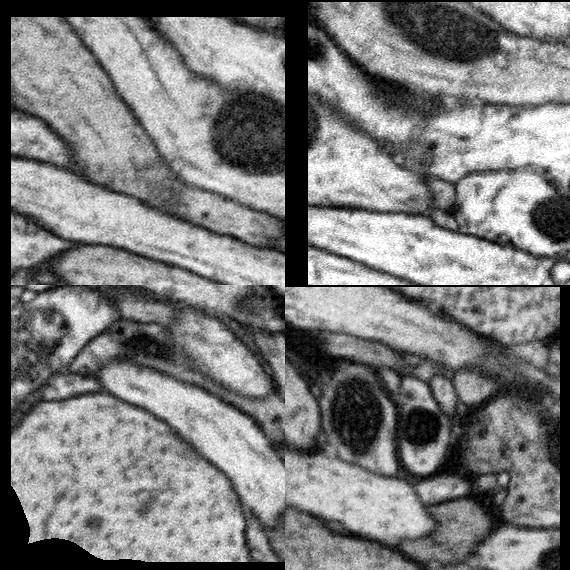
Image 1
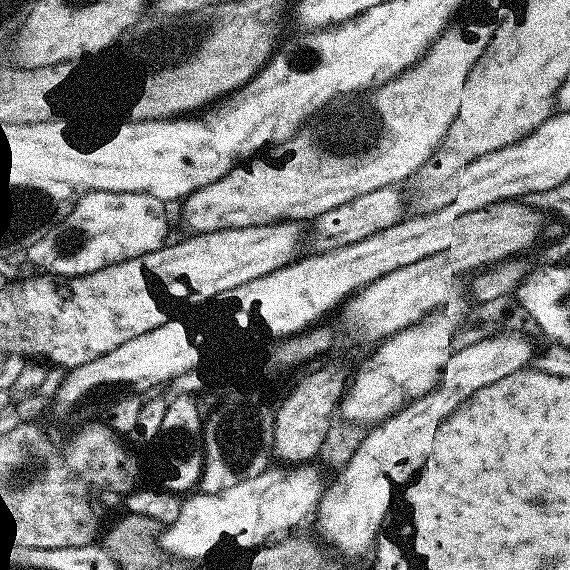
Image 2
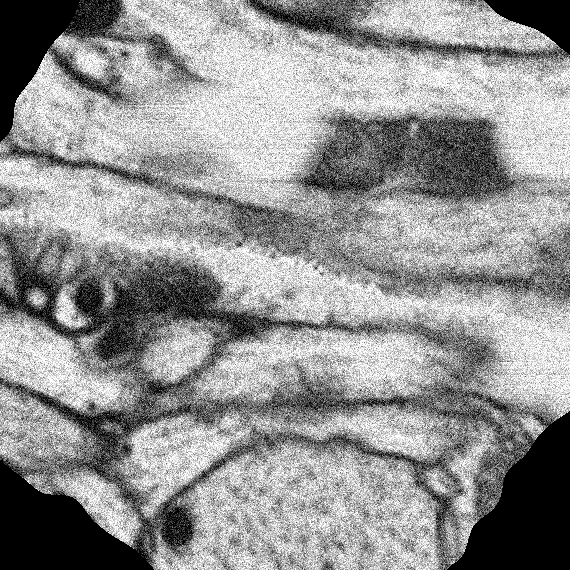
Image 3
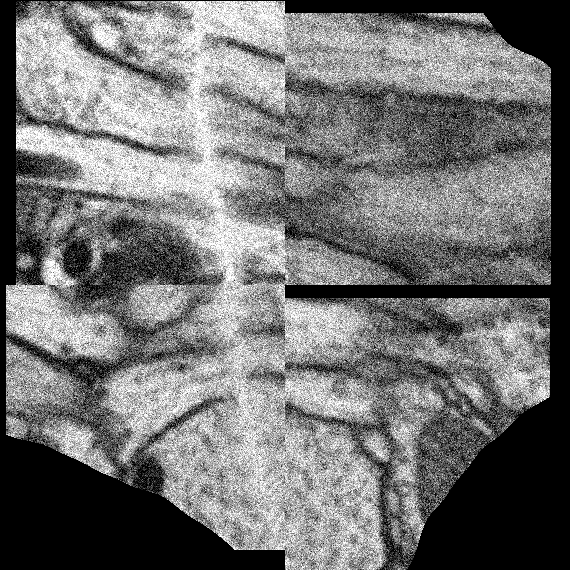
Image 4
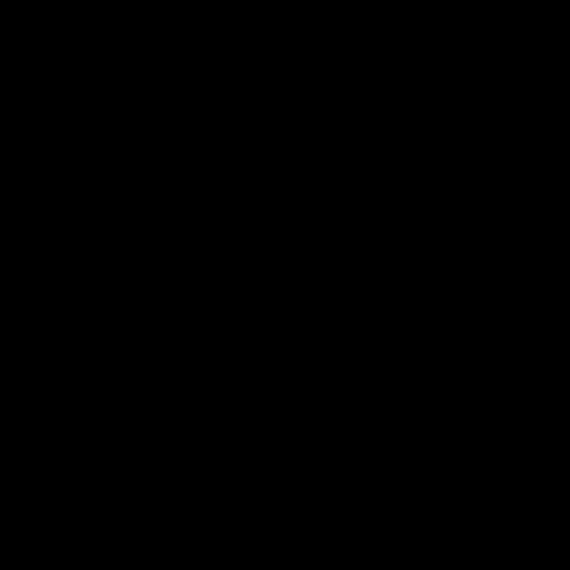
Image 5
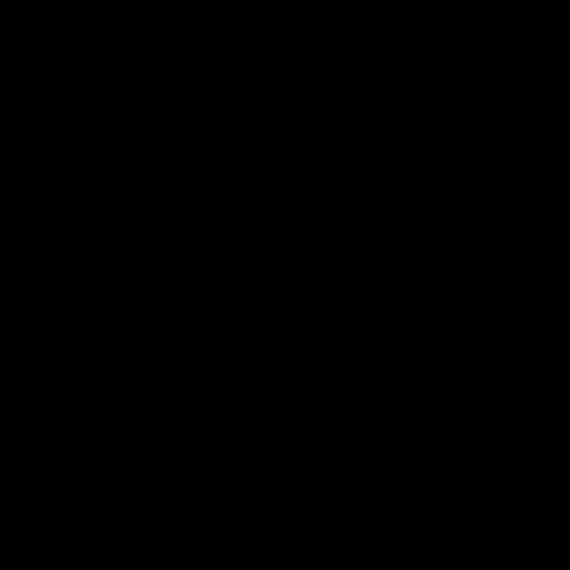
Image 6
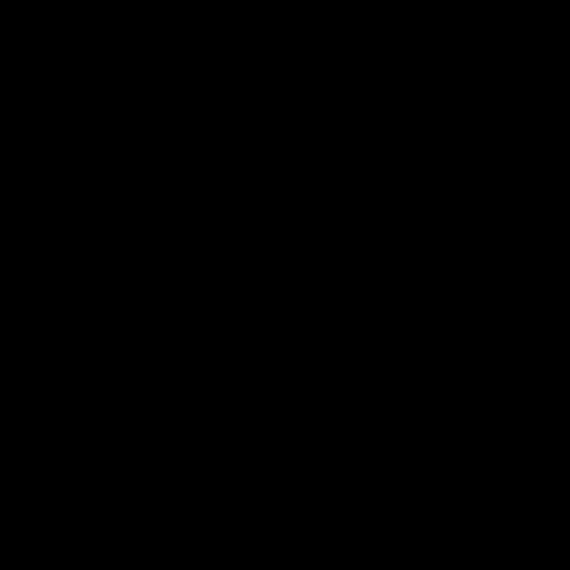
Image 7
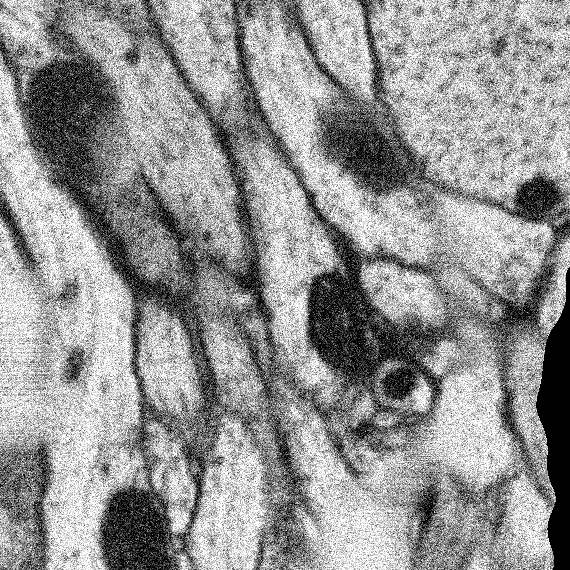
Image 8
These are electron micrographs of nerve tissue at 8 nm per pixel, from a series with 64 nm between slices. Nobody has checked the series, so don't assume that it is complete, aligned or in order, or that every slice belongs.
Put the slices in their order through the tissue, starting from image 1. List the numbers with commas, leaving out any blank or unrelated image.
1, 2, 4, 3, 8

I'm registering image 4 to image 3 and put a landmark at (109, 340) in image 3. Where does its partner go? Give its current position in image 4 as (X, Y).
(85, 285)

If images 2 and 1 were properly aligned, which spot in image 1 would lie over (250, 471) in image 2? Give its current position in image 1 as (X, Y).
(352, 458)

